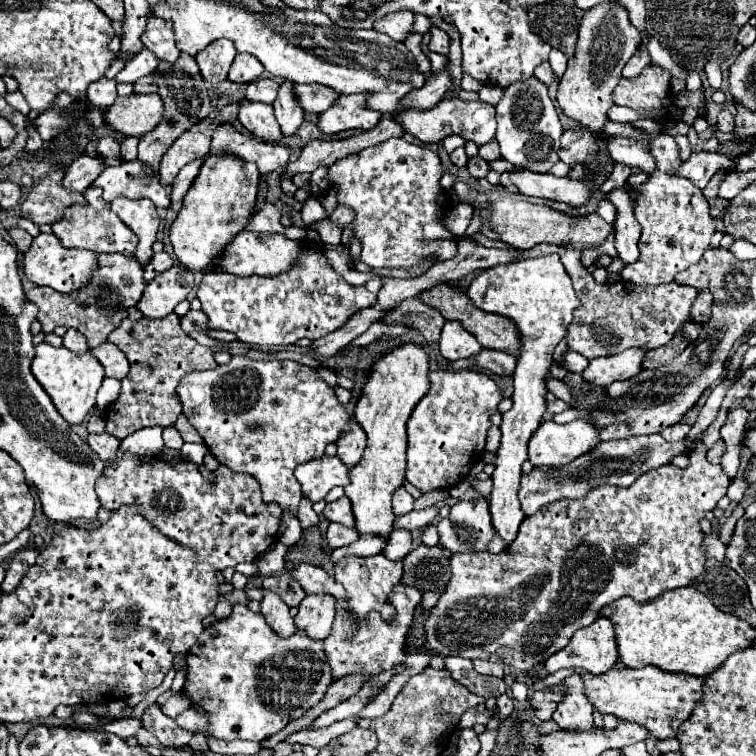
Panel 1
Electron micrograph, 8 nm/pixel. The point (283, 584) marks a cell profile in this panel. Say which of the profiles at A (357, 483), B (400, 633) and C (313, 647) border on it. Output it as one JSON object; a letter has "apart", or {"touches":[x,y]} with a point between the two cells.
{"A":"apart","B":{"touches":[299,583]},"C":"apart"}

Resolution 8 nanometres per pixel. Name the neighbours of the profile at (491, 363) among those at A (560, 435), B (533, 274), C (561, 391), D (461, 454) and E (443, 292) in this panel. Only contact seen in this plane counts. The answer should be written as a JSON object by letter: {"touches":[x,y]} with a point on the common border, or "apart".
{"A":"apart","B":{"touches":[515,367]},"C":"apart","D":{"touches":[475,368]},"E":{"touches":[501,349]}}

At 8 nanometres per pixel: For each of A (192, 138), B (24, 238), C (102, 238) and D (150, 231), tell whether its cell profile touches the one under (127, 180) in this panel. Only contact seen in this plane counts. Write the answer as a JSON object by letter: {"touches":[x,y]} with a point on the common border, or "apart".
{"A":{"touches":[161,182]},"B":"apart","C":{"touches":[101,194]},"D":{"touches":[136,198]}}

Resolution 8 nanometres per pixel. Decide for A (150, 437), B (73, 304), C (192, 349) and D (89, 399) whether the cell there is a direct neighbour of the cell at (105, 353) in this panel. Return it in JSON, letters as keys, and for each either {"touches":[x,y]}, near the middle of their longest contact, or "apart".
{"A":"apart","B":{"touches":[98,345]},"C":{"touches":[124,354]},"D":{"touches":[98,361]}}

